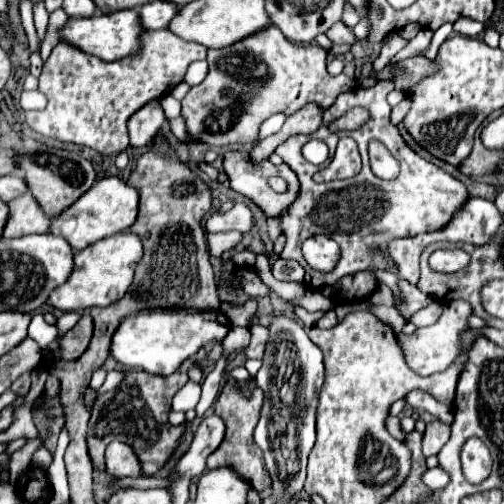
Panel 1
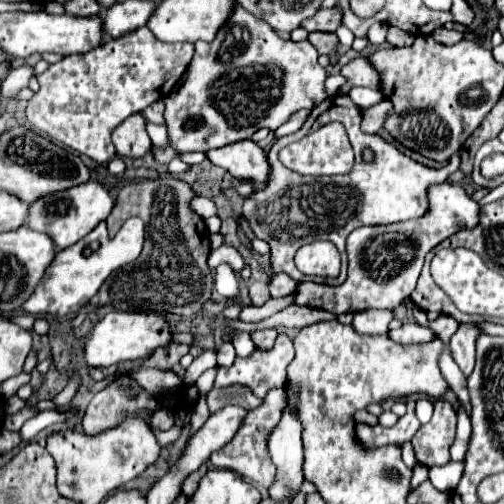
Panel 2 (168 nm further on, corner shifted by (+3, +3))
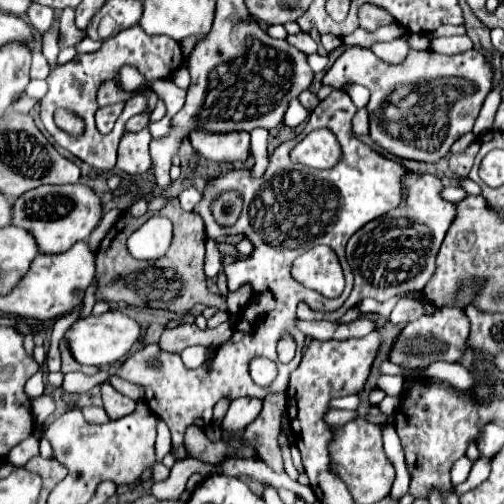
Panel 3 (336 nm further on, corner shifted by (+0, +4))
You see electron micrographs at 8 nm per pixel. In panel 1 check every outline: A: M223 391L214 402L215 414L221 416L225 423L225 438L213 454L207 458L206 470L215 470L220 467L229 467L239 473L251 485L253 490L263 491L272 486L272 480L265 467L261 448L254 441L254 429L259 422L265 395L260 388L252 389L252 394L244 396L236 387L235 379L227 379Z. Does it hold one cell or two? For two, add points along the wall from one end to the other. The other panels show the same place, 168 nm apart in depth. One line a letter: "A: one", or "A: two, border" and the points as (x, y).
A: one

